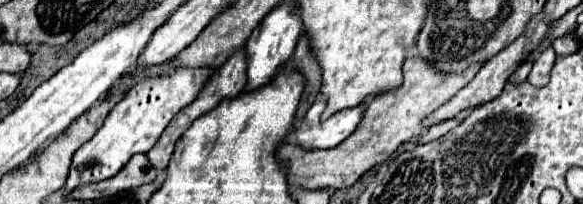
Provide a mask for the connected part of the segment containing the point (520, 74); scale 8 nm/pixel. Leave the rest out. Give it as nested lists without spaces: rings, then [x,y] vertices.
[[[538,55],[530,57],[530,61],[528,61],[528,63],[520,65],[520,67],[514,71],[514,75],[510,77],[510,83],[524,83],[524,81],[526,81],[526,77],[528,77],[528,73],[530,73],[530,69],[532,69],[532,61],[534,61],[536,57],[538,57]]]

